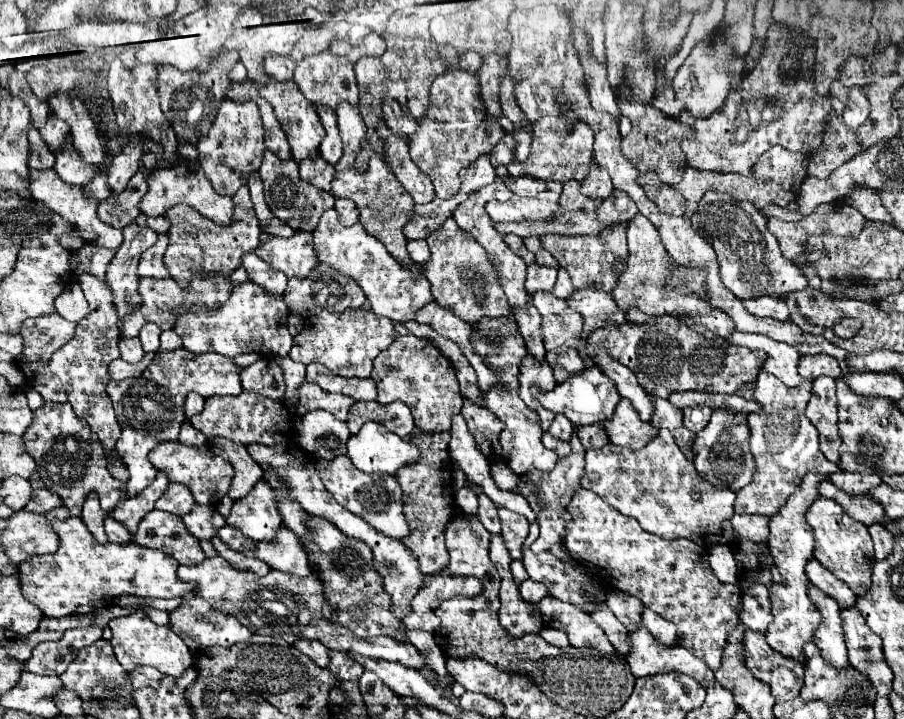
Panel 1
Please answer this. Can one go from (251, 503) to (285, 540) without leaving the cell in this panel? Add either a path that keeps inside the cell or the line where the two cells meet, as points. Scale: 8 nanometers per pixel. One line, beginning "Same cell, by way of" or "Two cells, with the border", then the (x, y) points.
Two cells, with the border (227, 523), (237, 528), (241, 535), (252, 538), (253, 541), (272, 541), (275, 538), (277, 529), (282, 524)

